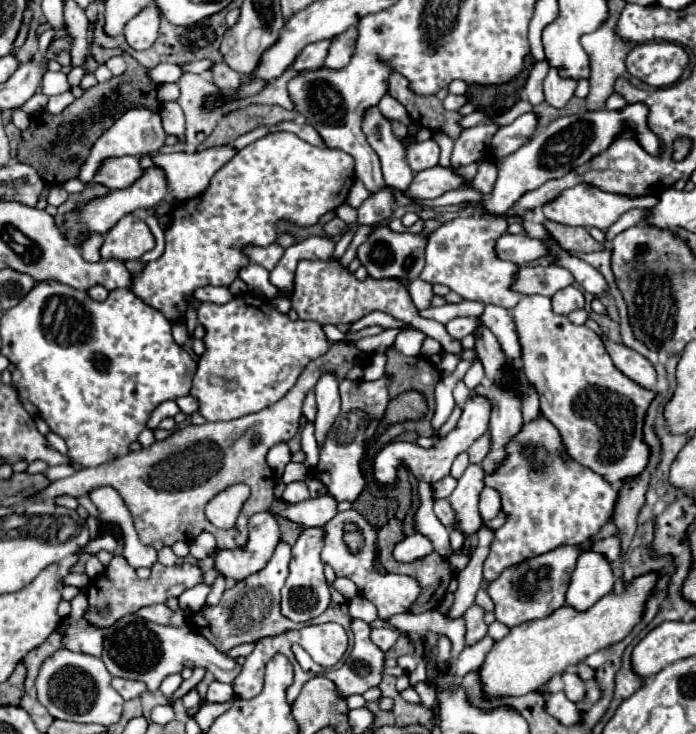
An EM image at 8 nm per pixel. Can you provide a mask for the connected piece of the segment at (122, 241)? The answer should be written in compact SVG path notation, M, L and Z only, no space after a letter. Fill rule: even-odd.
M127 214L123 216L107 234L101 246L101 258L103 260L139 260L145 252L149 252L155 246L155 238L151 236L151 230L147 224Z

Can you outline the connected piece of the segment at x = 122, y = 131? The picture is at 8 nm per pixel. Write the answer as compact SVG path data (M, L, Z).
M135 108L135 110L127 110L93 146L91 154L81 162L79 166L79 174L77 178L81 182L91 182L93 174L99 168L99 160L103 160L103 156L143 156L143 154L153 154L159 152L165 146L165 130L161 124L161 114L157 110L151 108Z

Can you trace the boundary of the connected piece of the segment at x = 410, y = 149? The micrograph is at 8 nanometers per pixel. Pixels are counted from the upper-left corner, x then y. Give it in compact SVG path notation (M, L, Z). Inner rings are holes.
M431 138L431 140L425 140L425 142L409 144L407 146L407 162L409 162L409 168L413 172L421 172L421 170L437 166L437 162L439 162L437 142Z

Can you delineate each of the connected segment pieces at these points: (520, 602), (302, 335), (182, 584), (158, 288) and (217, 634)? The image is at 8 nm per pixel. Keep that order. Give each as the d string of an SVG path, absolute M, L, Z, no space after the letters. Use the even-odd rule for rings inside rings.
M611 536L611 538L603 538L603 540L595 540L595 542L589 542L589 544L573 544L573 546L561 546L561 548L555 548L547 554L541 554L541 556L533 556L517 566L511 566L511 568L505 568L493 582L489 582L489 596L495 604L495 618L499 622L503 622L505 626L513 628L513 626L519 626L527 620L533 620L533 618L547 618L551 616L557 608L565 606L565 592L569 588L569 580L571 580L571 572L575 570L575 564L577 564L577 558L583 554L583 552L597 552L601 556L605 556L607 562L615 562L619 558L619 538ZM531 568L547 568L549 574L545 580L537 580L537 590L531 594L531 596L525 596L519 592L519 582L521 582L521 576L527 574L527 570Z
M253 294L235 296L235 300L221 306L205 302L197 312L197 320L207 330L207 350L197 366L191 394L199 400L199 412L207 422L237 420L275 404L297 382L303 368L329 350L319 324L293 322Z
M113 556L113 560L105 566L105 572L101 576L97 576L95 580L91 580L91 584L87 586L87 612L85 612L85 620L91 626L97 628L107 628L111 626L115 620L123 618L125 614L137 612L145 606L153 606L153 604L161 604L167 598L177 598L183 590L193 588L201 582L201 570L195 564L181 564L181 566L163 566L159 562L155 562L151 566L151 578L147 580L139 580L135 570L127 564L127 560L123 556Z
M271 132L271 134L265 134L263 138L259 138L259 140L251 142L249 146L245 146L243 150L239 150L227 164L223 164L223 166L215 172L215 176L213 176L209 188L207 188L203 194L199 194L197 198L191 198L191 200L183 200L183 202L179 202L179 204L171 210L171 226L165 230L165 252L163 252L163 256L161 256L159 260L147 262L145 268L143 268L139 274L133 274L133 278L131 278L131 292L133 292L137 298L141 298L145 304L149 304L149 306L153 306L155 310L159 310L169 322L173 322L173 324L185 322L187 302L193 302L195 308L199 306L199 302L193 298L193 292L195 292L197 288L203 288L203 286L209 286L209 284L211 284L211 286L229 286L229 284L239 276L241 268L245 268L245 266L251 264L251 258L249 258L247 254L243 254L245 248L249 248L249 246L269 246L269 244L273 244L273 242L277 240L279 222L283 222L283 220L285 220L285 222L291 222L291 224L299 224L299 226L303 226L303 228L317 224L319 218L321 218L325 212L331 212L331 210L335 210L337 206L341 206L341 204L345 202L351 184L353 184L353 158L351 158L347 152L311 146L309 142L301 140L299 136L295 136L295 134L291 134L291 132Z
M281 540L275 548L273 558L261 572L249 576L247 580L241 580L233 588L227 588L219 606L203 606L199 612L195 612L191 616L191 626L199 630L201 636L211 640L211 644L215 644L219 652L227 652L229 648L245 642L261 640L263 636L277 636L279 632L285 630L303 628L305 626L303 622L297 624L281 614L281 588L287 580L289 560L291 560L291 546Z

